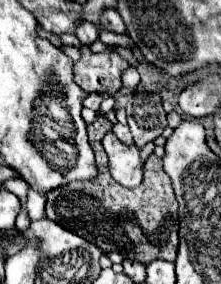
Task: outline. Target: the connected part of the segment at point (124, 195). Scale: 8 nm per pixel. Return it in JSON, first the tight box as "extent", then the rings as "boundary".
{"extent":[47,114,177,264],"boundary":[[[97,114],[95,122],[87,126],[89,132],[89,144],[95,152],[97,160],[97,176],[93,180],[81,180],[81,182],[69,182],[61,188],[53,188],[47,198],[47,218],[61,224],[63,228],[75,232],[77,236],[93,242],[99,246],[105,254],[107,252],[119,252],[123,258],[149,264],[155,258],[157,260],[169,260],[175,262],[177,258],[177,200],[173,194],[171,180],[167,172],[163,170],[161,158],[151,154],[145,162],[145,178],[137,188],[125,188],[113,180],[107,168],[107,154],[101,146],[101,140],[105,134],[109,134],[113,124],[103,116]]]}

